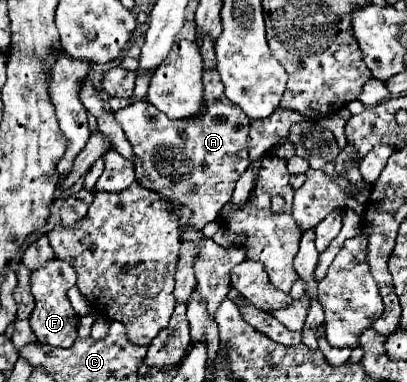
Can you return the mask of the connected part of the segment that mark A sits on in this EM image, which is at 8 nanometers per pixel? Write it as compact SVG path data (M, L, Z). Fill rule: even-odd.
M215 68L203 70L203 112L199 116L183 118L183 120L171 120L165 114L161 114L155 106L149 102L133 102L127 108L121 108L113 112L117 124L123 128L129 144L133 146L135 158L137 158L137 180L149 178L153 182L153 190L161 190L161 194L169 194L169 198L177 198L185 206L185 222L191 226L197 226L199 230L215 220L223 208L231 200L235 182L239 174L247 168L249 164L249 154L247 154L247 134L249 134L249 124L251 118L233 102L223 92L223 82L221 76Z

